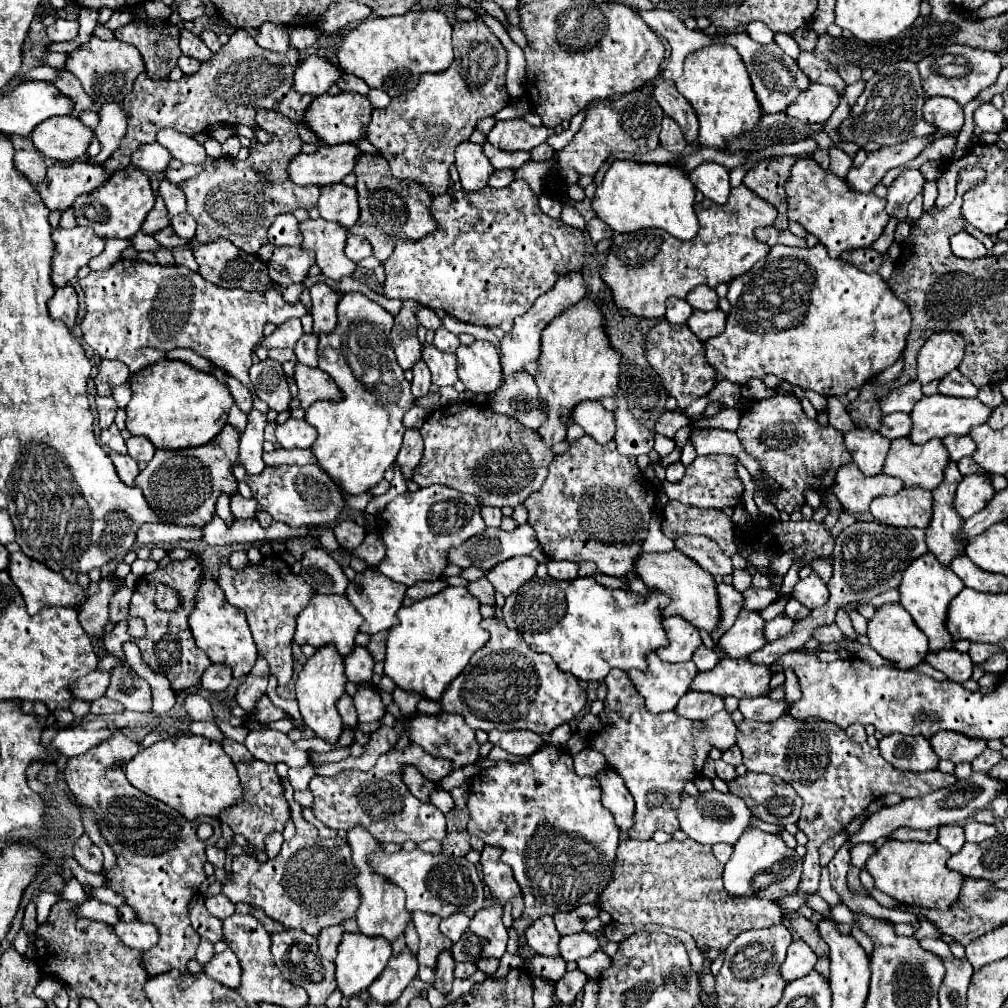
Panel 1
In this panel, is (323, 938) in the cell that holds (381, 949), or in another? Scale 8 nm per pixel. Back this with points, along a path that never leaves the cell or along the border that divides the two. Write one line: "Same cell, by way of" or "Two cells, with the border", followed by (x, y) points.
Two cells, with the border (334, 962), (338, 954), (338, 947), (340, 941), (342, 940), (342, 935), (346, 934), (347, 932), (359, 932)

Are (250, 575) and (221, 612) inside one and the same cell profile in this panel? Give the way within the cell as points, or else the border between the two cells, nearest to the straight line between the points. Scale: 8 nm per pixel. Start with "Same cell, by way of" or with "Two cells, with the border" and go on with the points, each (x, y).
Two cells, with the border (217, 581), (218, 585), (223, 589), (225, 600), (244, 612), (258, 650), (258, 655)

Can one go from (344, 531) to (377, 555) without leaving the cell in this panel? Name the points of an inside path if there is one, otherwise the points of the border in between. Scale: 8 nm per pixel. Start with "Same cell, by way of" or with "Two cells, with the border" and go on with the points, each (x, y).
Two cells, with the border (349, 552), (356, 550), (363, 543), (366, 534)

